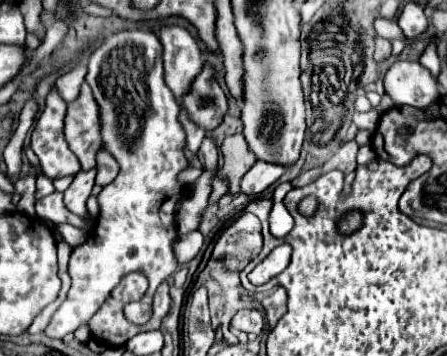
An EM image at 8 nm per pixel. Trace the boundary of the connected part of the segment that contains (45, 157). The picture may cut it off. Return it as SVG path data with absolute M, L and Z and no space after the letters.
M56 89L46 99L46 107L40 113L32 131L32 151L40 159L42 173L48 179L76 175L82 167L78 157L68 149L64 141L64 115L66 103L58 97Z

